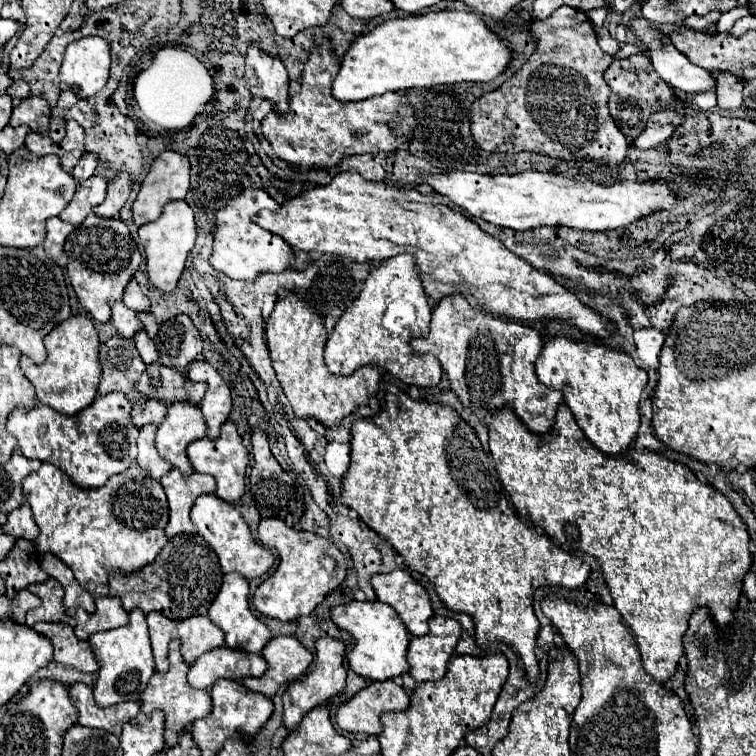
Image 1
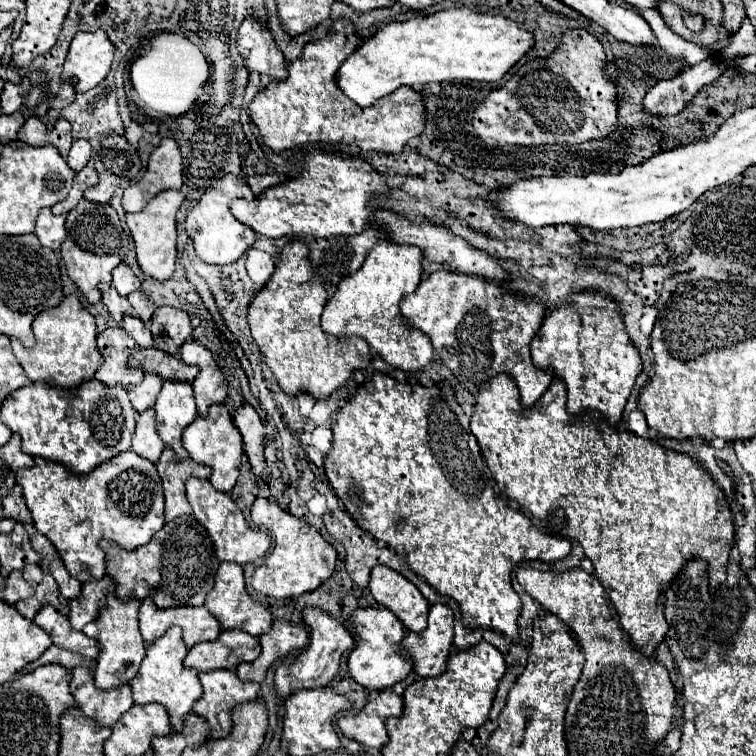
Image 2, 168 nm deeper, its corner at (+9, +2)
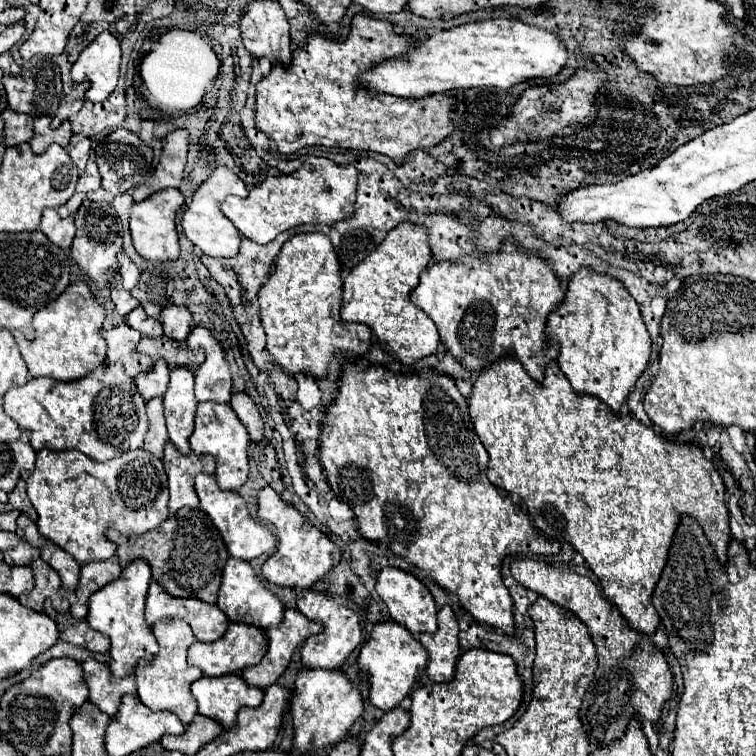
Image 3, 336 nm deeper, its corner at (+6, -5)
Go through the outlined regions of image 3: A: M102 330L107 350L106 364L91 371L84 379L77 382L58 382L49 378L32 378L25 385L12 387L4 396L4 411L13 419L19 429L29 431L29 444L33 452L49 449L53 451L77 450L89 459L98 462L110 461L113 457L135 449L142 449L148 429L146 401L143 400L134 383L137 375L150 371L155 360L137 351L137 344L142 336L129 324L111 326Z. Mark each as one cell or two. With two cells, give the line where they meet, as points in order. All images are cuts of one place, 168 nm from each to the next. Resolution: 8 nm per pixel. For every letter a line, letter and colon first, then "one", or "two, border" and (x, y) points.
A: two, border (106, 364), (111, 366), (119, 363), (124, 372), (133, 379)

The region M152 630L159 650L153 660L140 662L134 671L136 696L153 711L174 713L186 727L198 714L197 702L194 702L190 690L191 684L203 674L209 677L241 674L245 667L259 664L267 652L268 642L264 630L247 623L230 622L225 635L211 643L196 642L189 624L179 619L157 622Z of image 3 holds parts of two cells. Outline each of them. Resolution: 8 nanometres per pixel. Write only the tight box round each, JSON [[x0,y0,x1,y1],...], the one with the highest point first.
[[134,619,203,727],[188,622,267,677]]

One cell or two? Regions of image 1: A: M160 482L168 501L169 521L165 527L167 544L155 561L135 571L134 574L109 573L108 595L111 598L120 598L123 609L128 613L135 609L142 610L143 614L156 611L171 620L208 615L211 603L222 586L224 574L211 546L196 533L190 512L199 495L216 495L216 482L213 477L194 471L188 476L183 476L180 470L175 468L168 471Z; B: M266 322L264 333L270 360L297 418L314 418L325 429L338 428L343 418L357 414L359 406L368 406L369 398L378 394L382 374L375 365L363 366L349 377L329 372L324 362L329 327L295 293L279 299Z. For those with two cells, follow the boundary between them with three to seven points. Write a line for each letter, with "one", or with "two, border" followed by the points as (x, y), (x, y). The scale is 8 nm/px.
A: two, border (195, 533), (178, 533), (168, 539)
B: one

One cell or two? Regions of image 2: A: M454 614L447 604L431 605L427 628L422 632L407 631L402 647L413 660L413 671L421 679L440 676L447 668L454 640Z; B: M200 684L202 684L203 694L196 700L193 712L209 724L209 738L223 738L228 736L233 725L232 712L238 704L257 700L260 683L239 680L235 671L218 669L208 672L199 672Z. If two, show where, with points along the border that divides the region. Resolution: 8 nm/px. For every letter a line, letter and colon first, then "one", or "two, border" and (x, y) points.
A: one
B: one

